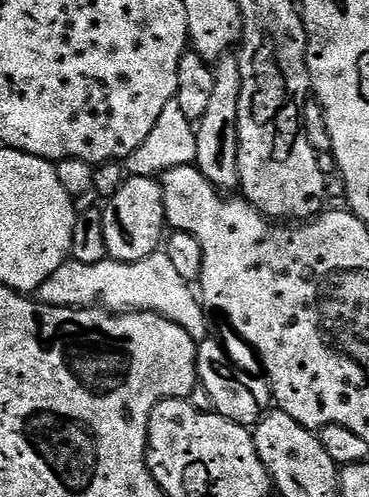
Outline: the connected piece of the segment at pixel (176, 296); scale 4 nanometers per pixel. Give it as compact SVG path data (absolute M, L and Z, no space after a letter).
M162 249L153 251L151 255L135 263L122 263L119 259L109 257L96 265L84 265L73 261L64 262L60 265L60 269L56 269L56 273L52 273L52 277L48 277L48 281L44 281L44 285L38 287L36 295L41 302L50 303L54 307L88 307L100 301L101 306L115 313L151 311L180 325L180 329L184 329L184 333L188 333L188 337L192 337L197 344L204 342L208 337L208 331L206 331L207 312L204 310L195 288L186 283L184 277L180 277L179 271L173 267L172 261L168 261L166 252Z

